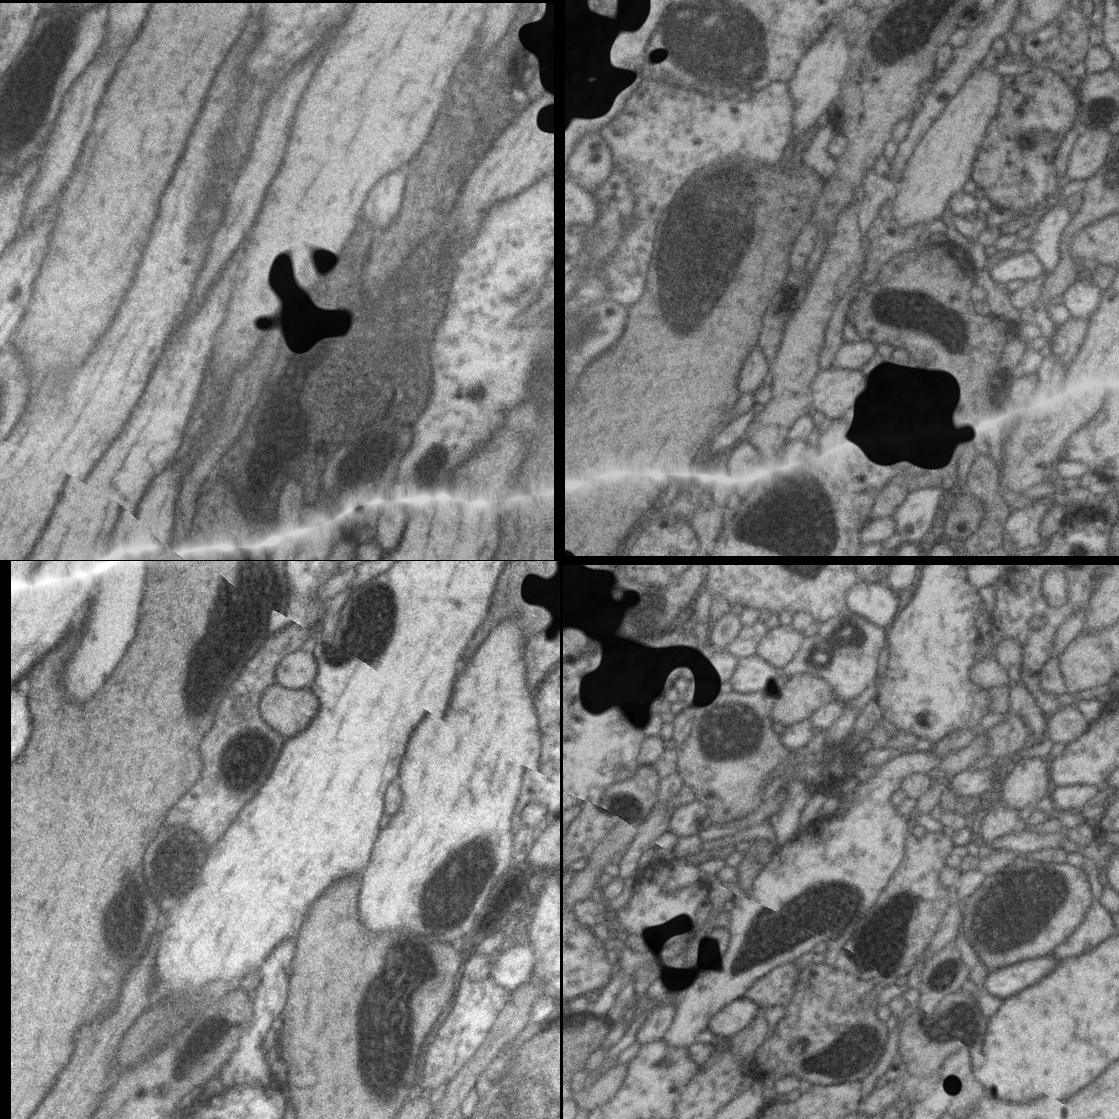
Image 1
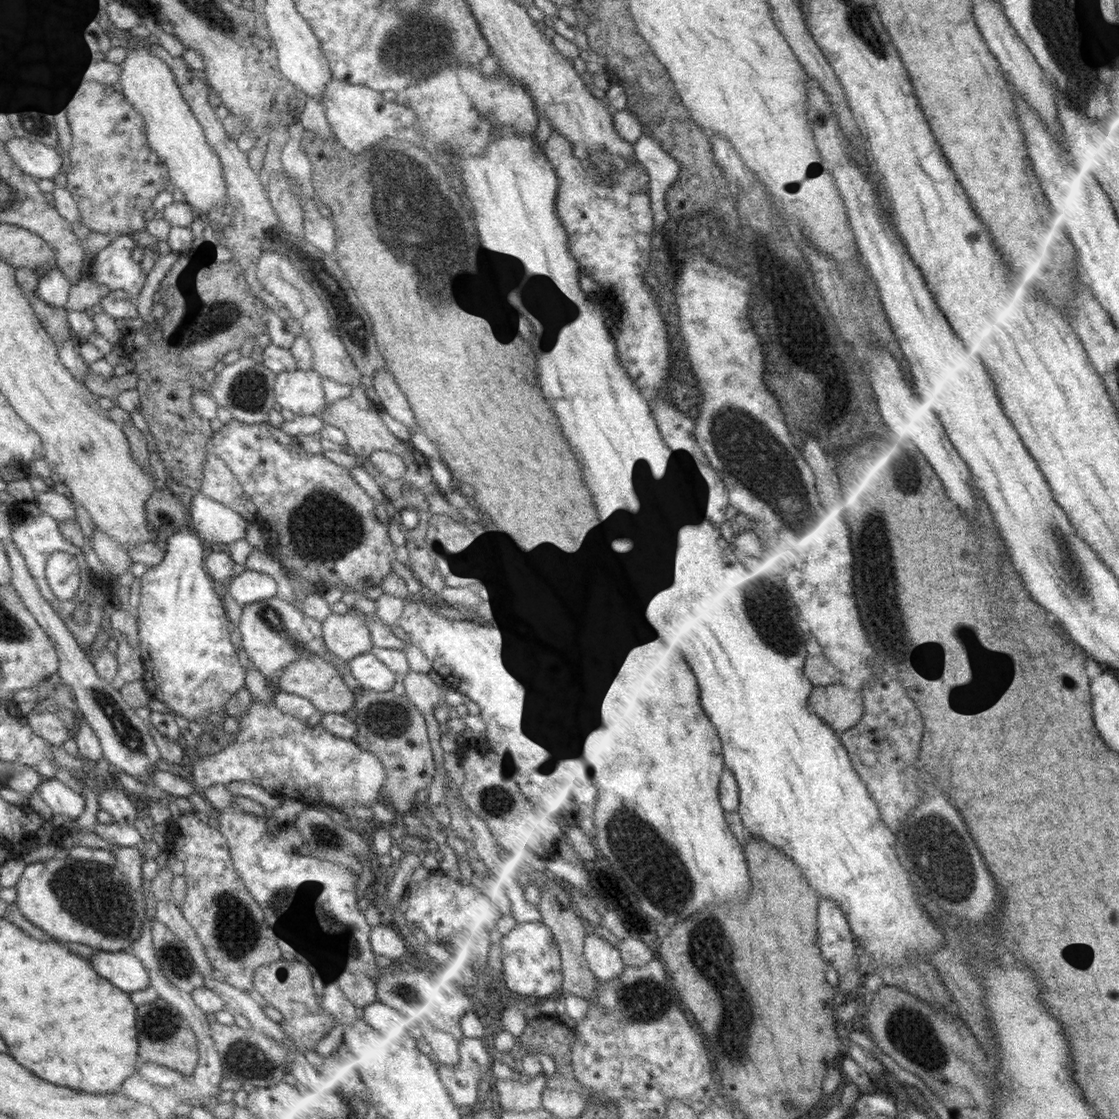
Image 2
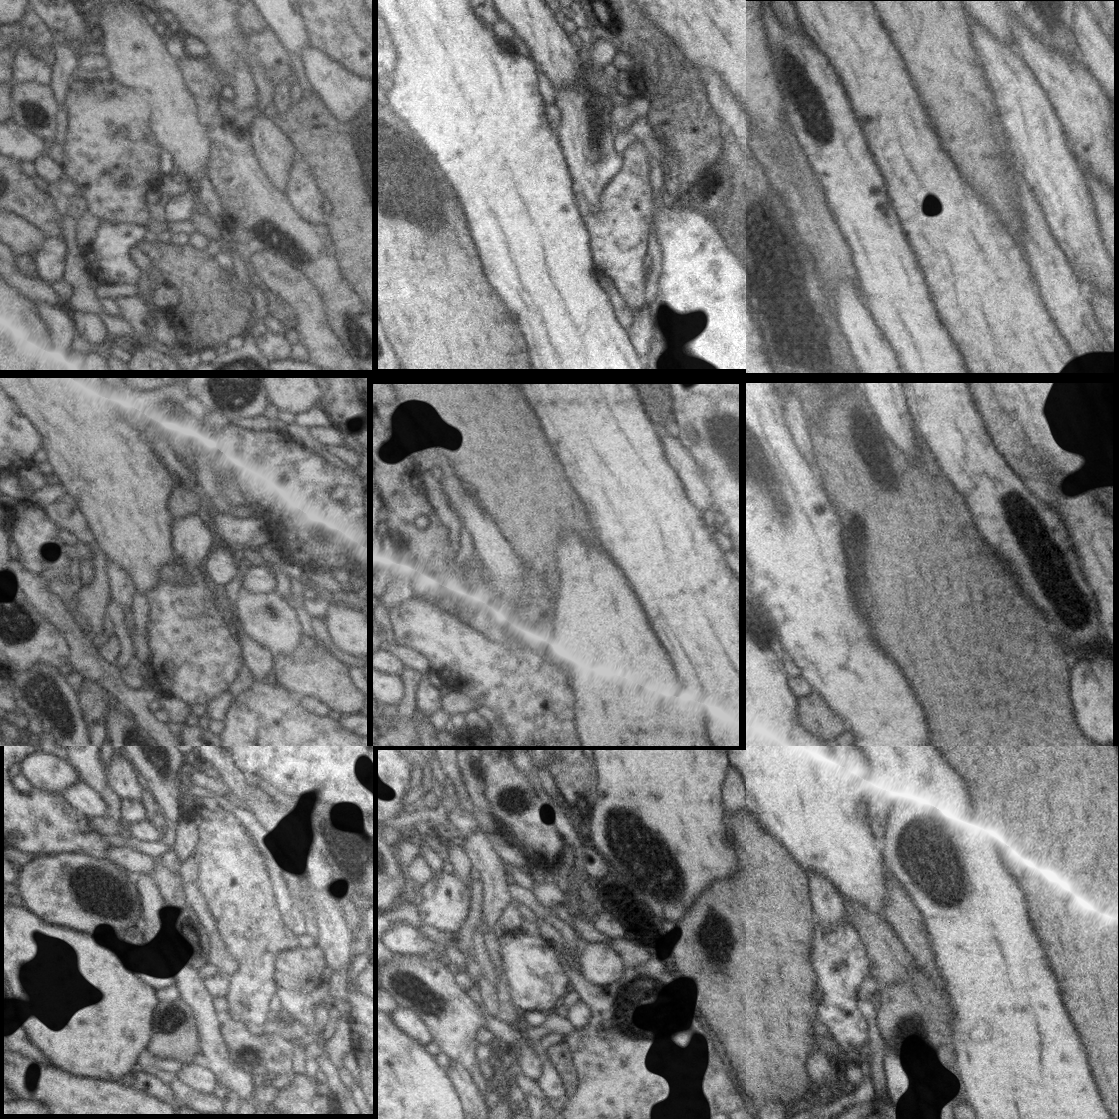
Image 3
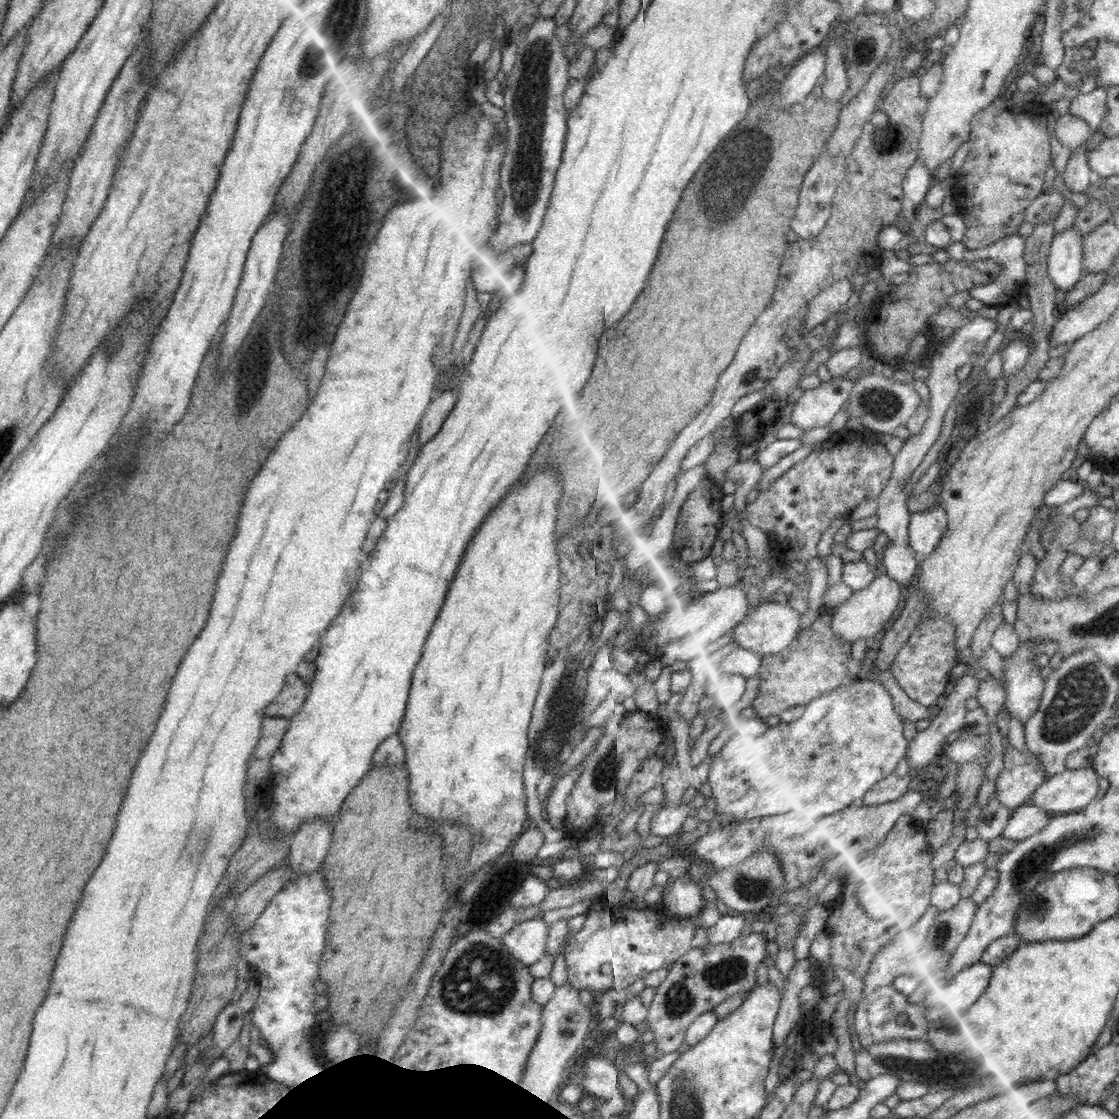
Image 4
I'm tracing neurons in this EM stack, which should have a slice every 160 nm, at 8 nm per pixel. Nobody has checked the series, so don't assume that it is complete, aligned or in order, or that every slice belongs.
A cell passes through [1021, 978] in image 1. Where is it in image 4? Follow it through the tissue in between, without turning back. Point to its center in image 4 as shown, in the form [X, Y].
[968, 987]

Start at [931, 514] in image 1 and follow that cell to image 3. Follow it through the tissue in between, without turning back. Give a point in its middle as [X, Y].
[248, 532]

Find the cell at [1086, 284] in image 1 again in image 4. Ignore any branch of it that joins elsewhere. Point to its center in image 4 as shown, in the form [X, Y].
[1065, 260]

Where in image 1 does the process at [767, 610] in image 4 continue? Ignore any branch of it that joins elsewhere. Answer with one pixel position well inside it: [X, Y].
[781, 645]

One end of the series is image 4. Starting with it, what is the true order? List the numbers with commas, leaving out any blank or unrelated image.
4, 3, 2, 1

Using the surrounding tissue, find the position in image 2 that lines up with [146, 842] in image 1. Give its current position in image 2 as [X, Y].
[973, 840]

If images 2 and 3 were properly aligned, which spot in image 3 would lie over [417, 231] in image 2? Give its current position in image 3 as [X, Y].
[420, 220]

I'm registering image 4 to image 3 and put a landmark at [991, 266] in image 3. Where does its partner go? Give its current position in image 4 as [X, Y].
[113, 255]

